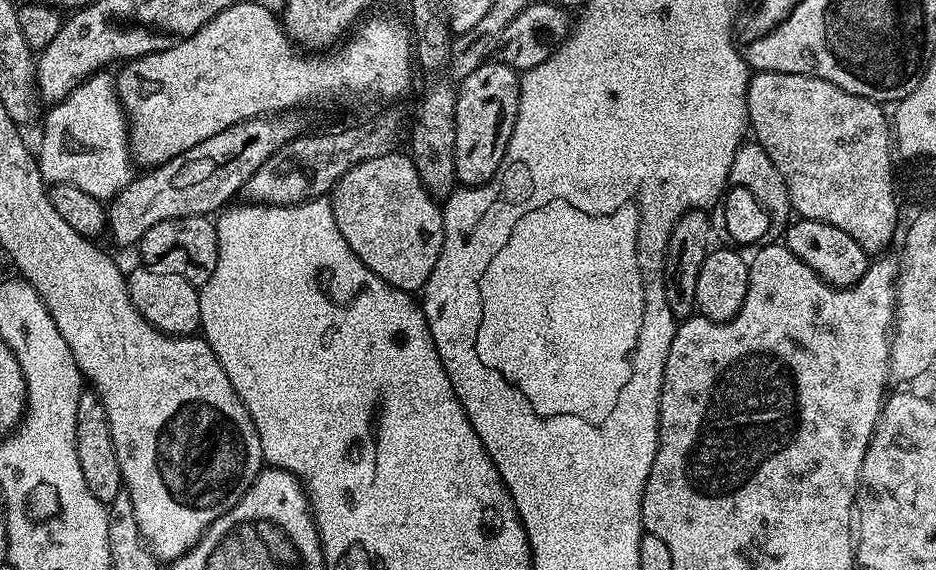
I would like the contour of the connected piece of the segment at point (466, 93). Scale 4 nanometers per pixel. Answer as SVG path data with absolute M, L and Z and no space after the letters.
M503 62L488 63L481 63L478 70L459 81L456 92L453 162L455 179L464 186L487 184L496 175L504 151L508 149L508 140L516 124L516 112L520 108L517 69Z

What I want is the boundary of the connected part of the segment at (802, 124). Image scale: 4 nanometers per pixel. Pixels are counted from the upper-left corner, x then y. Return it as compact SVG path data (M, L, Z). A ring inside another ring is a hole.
M759 72L755 73L750 79L749 79L749 84L748 84L748 115L749 115L749 121L751 124L751 127L754 126L756 130L756 134L758 137L756 137L757 143L760 144L765 151L768 153L772 163L774 164L775 168L777 169L777 172L779 174L779 177L784 185L784 188L787 192L787 199L790 201L790 208L797 213L795 214L797 217L803 218L805 220L821 220L823 224L833 224L835 228L841 228L843 232L849 232L851 236L856 237L857 240L860 241L861 245L865 249L868 250L873 250L872 248L880 248L884 244L884 239L887 238L888 235L891 234L892 232L892 227L895 226L896 224L896 204L897 201L893 199L892 197L889 196L887 193L887 185L885 182L885 179L887 177L887 152L884 152L884 120L881 119L881 117L884 115L882 107L877 101L874 100L868 100L865 98L865 96L859 96L858 99L852 100L854 97L854 94L850 94L847 92L845 96L840 96L842 93L842 89L839 92L836 92L838 86L832 85L830 88L828 86L831 84L830 82L826 82L825 80L822 81L820 84L812 84L813 80L815 79L814 76L805 76L804 79L802 80L788 80L788 73L784 72ZM864 184L869 184L870 188L866 188L863 190L862 193L852 196L852 188L856 188L858 186L862 186Z

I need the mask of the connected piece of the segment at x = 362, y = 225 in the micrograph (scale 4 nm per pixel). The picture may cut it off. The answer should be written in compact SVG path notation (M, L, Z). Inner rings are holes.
M389 154L364 160L354 165L338 181L330 193L332 212L336 215L340 229L348 245L355 248L373 272L387 280L389 284L405 290L423 289L436 271L436 263L444 250L445 213L423 184L411 159L407 155Z

